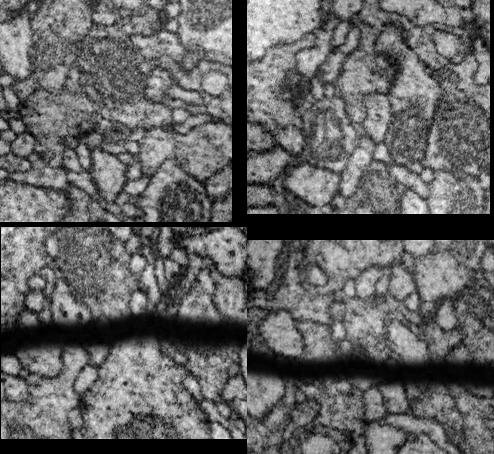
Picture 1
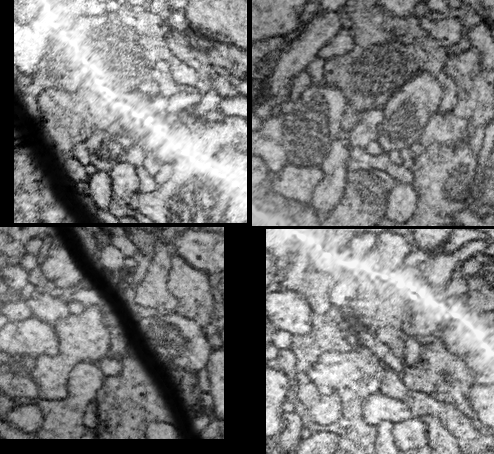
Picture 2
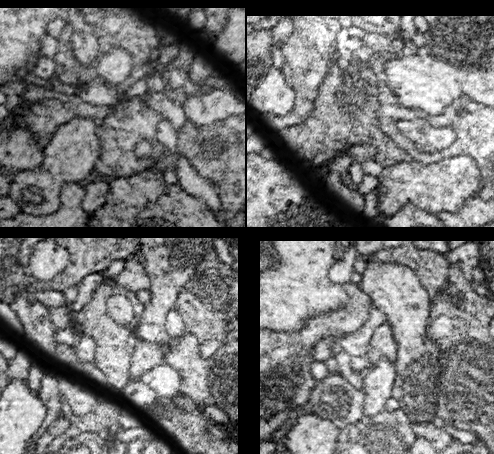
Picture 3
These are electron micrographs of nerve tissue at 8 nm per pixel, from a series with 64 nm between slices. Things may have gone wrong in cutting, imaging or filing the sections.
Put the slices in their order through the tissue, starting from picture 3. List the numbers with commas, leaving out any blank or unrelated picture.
3, 1, 2

